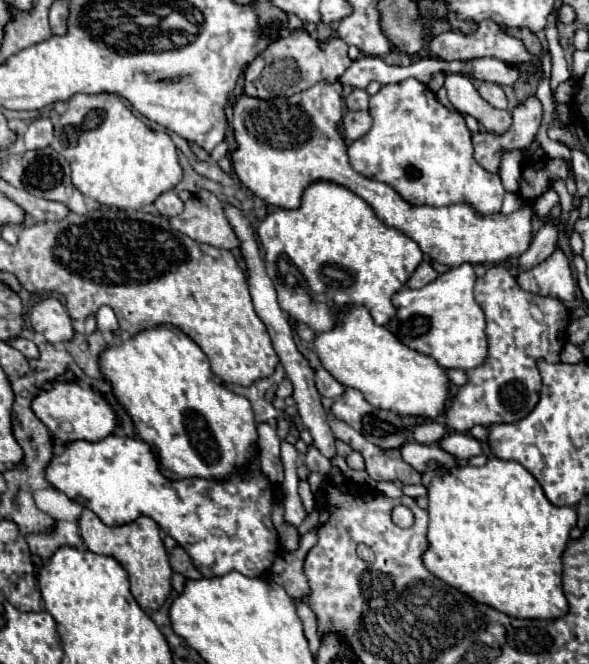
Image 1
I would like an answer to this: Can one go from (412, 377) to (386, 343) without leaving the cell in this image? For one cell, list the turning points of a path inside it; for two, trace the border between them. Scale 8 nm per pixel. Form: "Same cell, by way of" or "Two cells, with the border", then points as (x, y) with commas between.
Same cell, by way of (409, 373), (387, 359)

